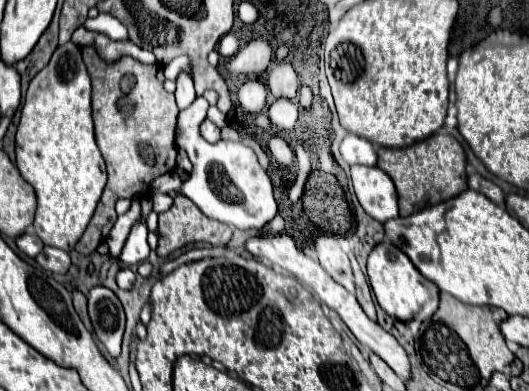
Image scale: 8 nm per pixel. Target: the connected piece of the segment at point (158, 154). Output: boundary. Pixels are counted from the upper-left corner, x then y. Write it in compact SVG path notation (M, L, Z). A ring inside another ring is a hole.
M81 47L83 61L87 65L91 77L91 107L95 121L95 141L99 145L101 155L109 153L105 159L107 165L107 185L103 189L101 201L95 209L95 215L79 239L75 251L81 255L91 255L99 243L103 243L113 225L113 205L117 199L133 199L138 193L149 193L155 177L163 173L173 173L177 169L177 147L175 147L175 119L177 119L177 103L173 93L163 89L163 69L161 65L145 65L133 57L123 55L115 63L107 63L99 57L95 47ZM123 75L137 75L137 83L133 85L129 95L123 95L119 89L119 81Z

